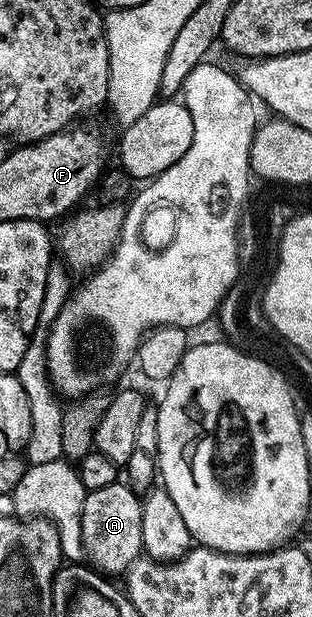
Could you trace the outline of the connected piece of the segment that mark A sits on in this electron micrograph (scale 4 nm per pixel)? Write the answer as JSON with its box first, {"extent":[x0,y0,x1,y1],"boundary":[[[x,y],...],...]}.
{"extent":[82,480,142,575],"boundary":[[[120,480],[111,487],[88,490],[82,509],[82,537],[92,568],[105,575],[121,575],[142,556],[141,500],[138,490]]]}

